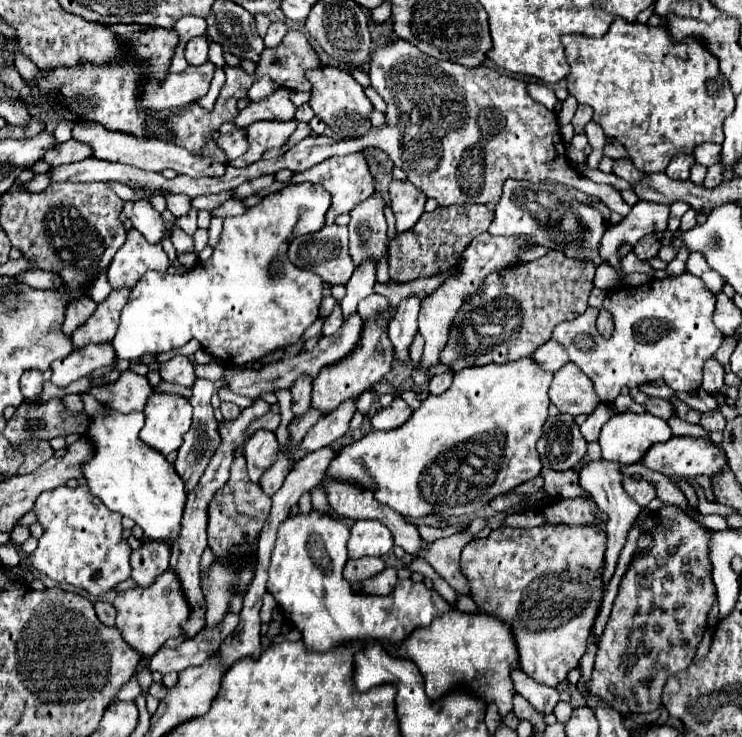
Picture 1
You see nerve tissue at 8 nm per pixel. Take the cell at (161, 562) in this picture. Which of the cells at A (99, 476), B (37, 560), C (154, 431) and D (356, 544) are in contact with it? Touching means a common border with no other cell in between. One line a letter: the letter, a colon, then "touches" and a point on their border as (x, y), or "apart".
A: touches (159, 541)
B: touches (129, 563)
C: apart
D: apart

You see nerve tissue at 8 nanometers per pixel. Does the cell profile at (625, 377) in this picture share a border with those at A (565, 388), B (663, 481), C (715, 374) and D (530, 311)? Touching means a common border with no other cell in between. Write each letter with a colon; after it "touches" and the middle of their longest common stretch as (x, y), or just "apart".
A: touches (587, 377)
B: apart
C: touches (702, 370)
D: touches (567, 320)

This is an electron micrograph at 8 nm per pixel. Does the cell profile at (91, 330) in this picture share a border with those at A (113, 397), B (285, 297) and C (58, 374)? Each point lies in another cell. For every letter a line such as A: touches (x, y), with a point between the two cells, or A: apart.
A: apart
B: touches (120, 315)
C: touches (93, 343)

